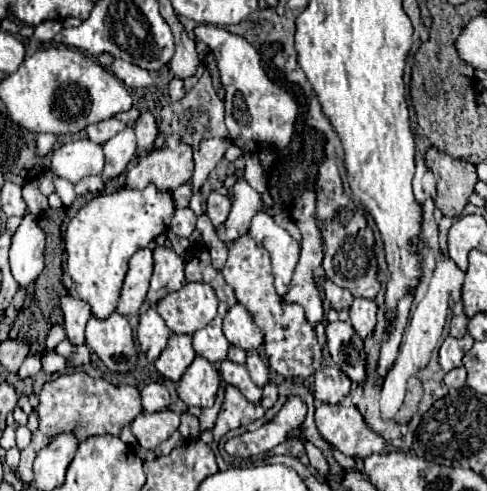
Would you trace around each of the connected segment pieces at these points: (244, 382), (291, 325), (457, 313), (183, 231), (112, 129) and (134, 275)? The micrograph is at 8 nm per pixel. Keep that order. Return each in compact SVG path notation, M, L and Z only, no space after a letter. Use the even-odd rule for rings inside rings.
M224 360L224 362L220 364L220 374L222 374L222 378L224 378L228 384L236 386L250 402L258 402L258 400L260 400L262 390L252 382L252 378L248 376L246 366L236 364L236 362L230 362L230 360Z
M250 232L240 234L232 242L222 274L224 280L234 288L238 302L244 304L254 314L256 324L264 330L268 364L282 376L294 376L294 378L312 376L322 364L322 348L316 340L316 332L312 330L312 326L308 326L304 310L300 310L300 306L288 306L276 294L272 282L270 254Z
M456 302L452 308L452 320L450 320L450 336L454 338L462 338L466 334L466 324L468 324L468 316L464 314L462 302Z
M178 208L174 212L174 218L172 218L172 224L170 224L170 230L180 236L180 238L190 238L190 234L194 232L196 228L196 216L190 208Z
M108 118L108 120L102 120L102 122L96 122L96 124L90 124L86 126L86 134L92 142L96 144L104 144L108 142L112 136L116 136L126 124L116 120L116 118Z
M150 248L138 250L130 258L130 270L126 274L122 296L120 296L120 302L118 302L118 308L116 308L118 314L122 314L122 316L138 314L138 310L140 310L144 298L146 298L146 292L148 292L152 266L154 266L154 258L152 258Z

